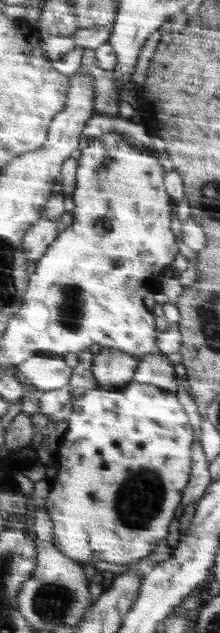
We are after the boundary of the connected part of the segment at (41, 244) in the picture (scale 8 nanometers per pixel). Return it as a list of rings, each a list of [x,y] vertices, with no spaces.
[[[44,216],[26,233],[26,251],[32,262],[38,262],[60,237],[58,221]]]

